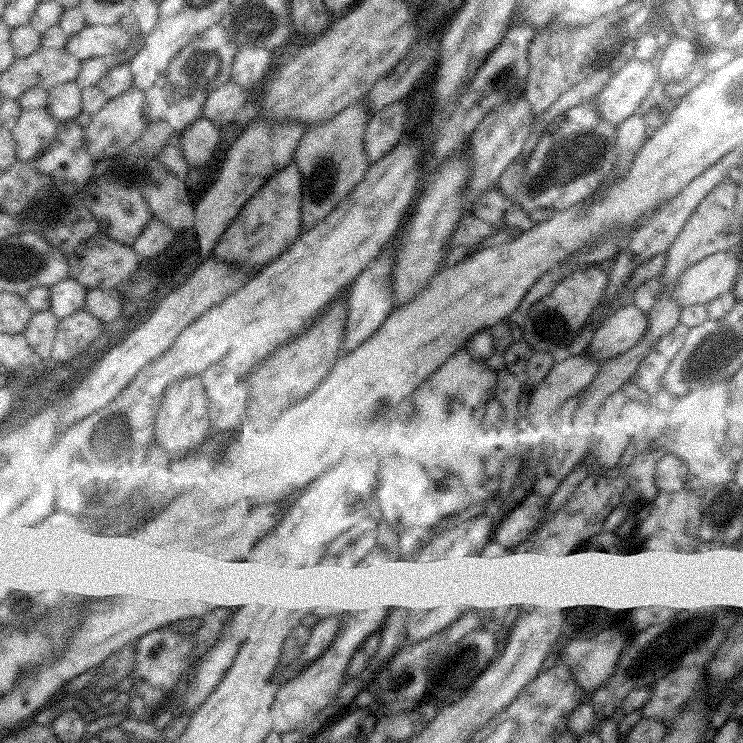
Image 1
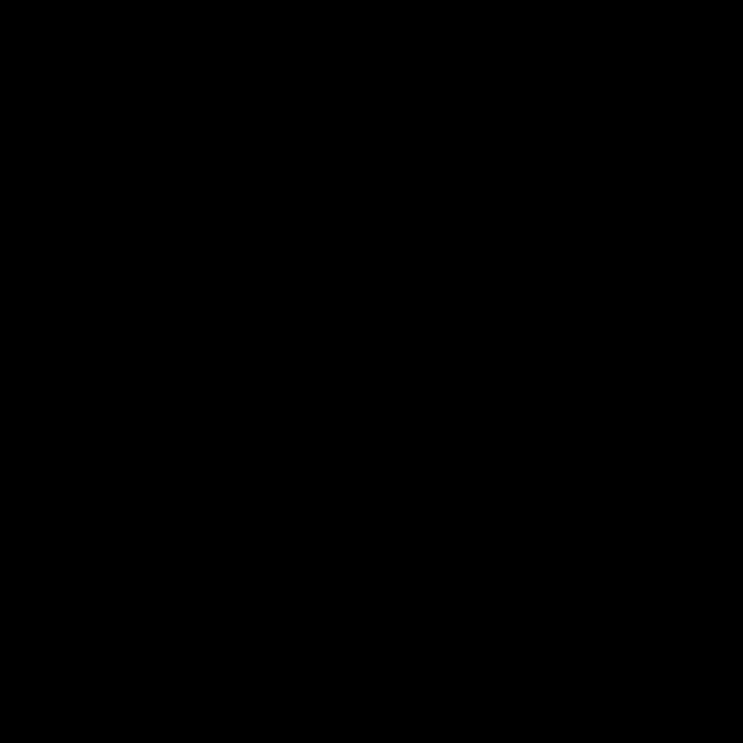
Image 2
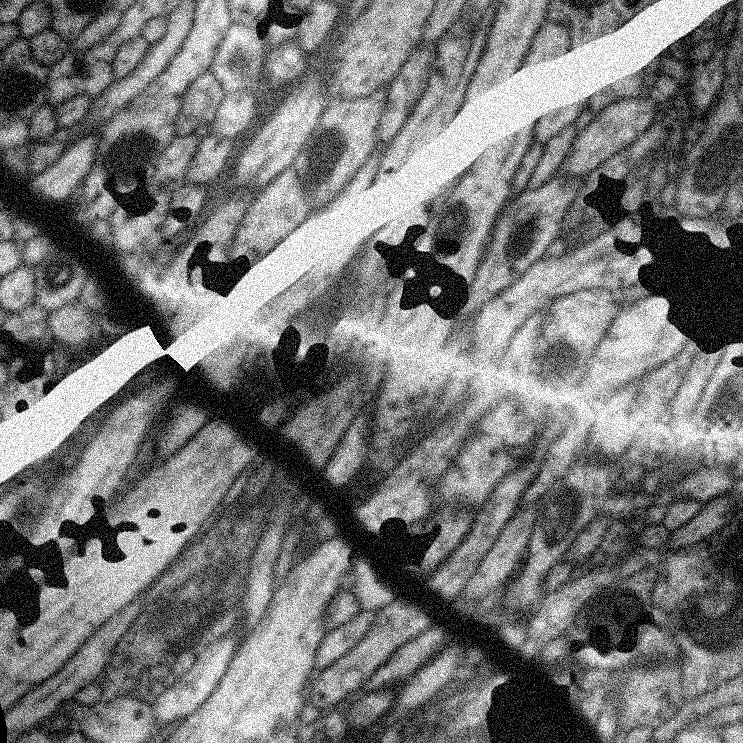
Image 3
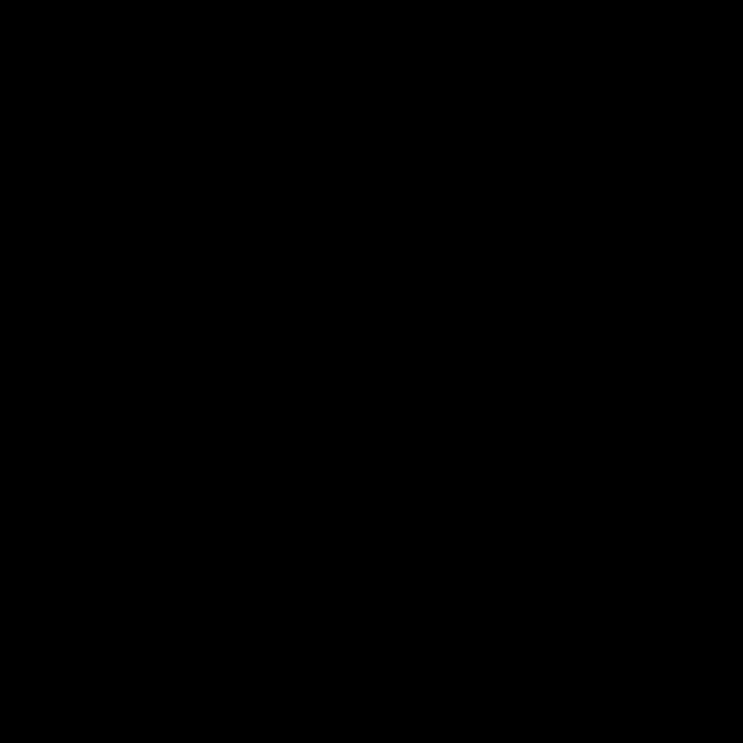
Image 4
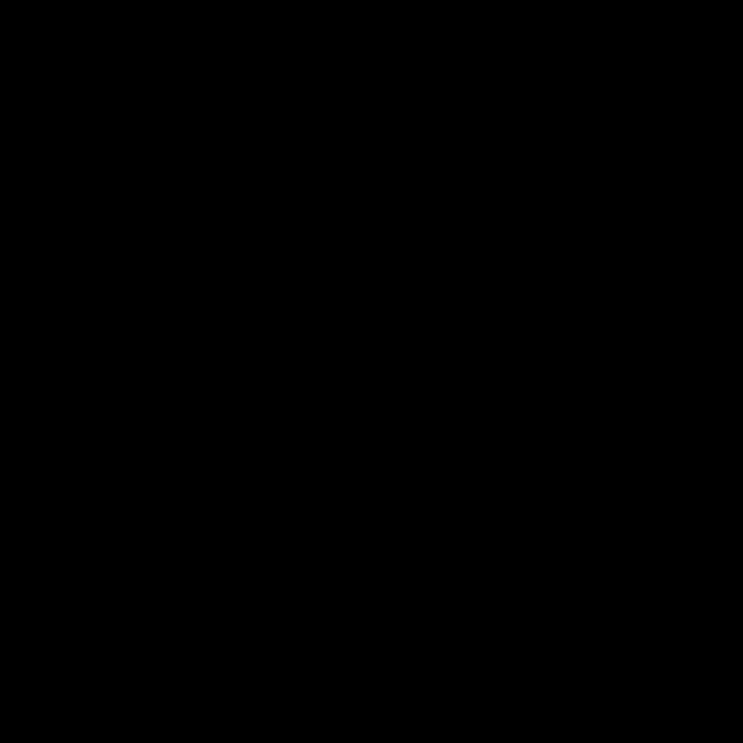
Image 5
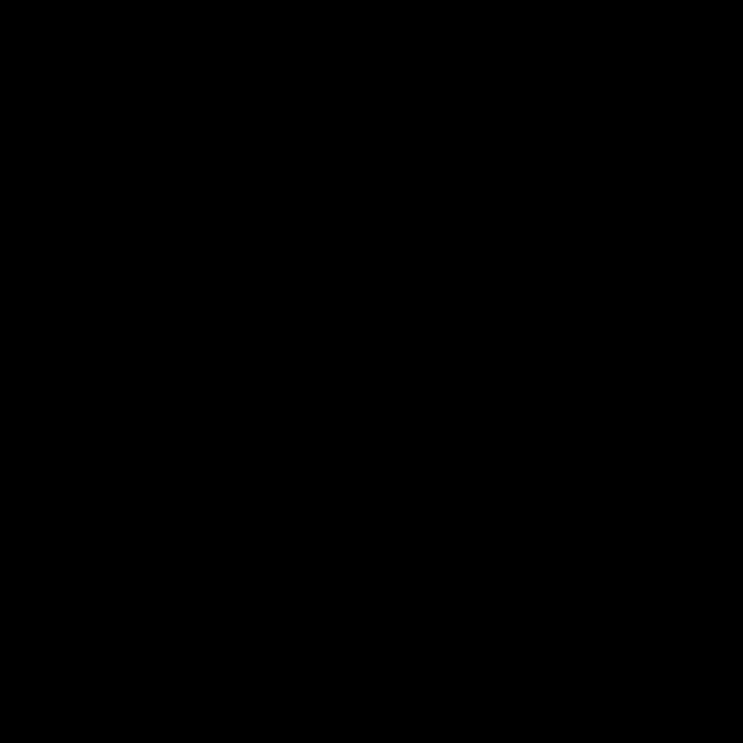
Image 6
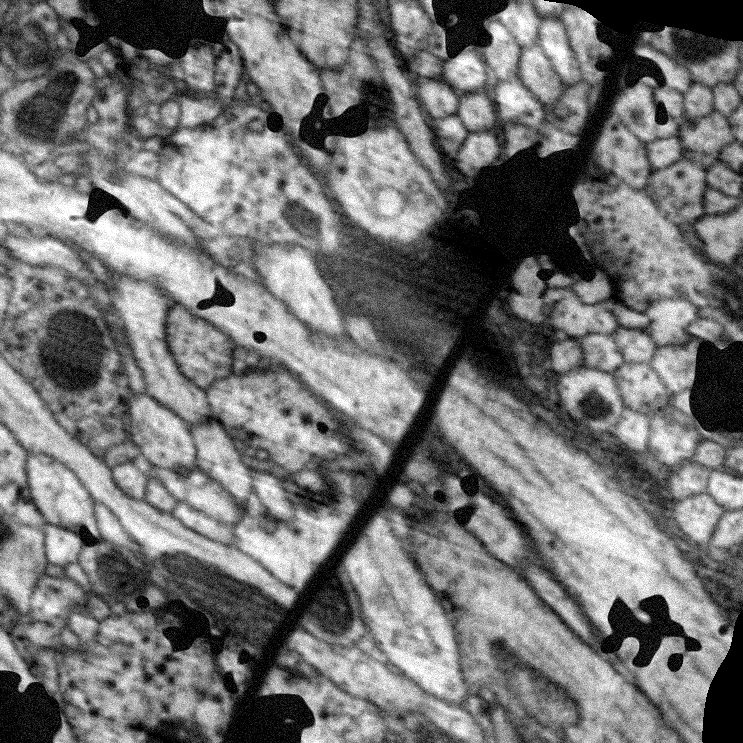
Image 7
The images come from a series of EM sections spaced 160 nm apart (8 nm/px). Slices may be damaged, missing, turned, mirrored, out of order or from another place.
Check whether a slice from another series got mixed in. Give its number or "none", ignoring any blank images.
none

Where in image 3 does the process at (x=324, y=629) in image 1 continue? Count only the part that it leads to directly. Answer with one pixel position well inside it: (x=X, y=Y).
(x=337, y=643)

